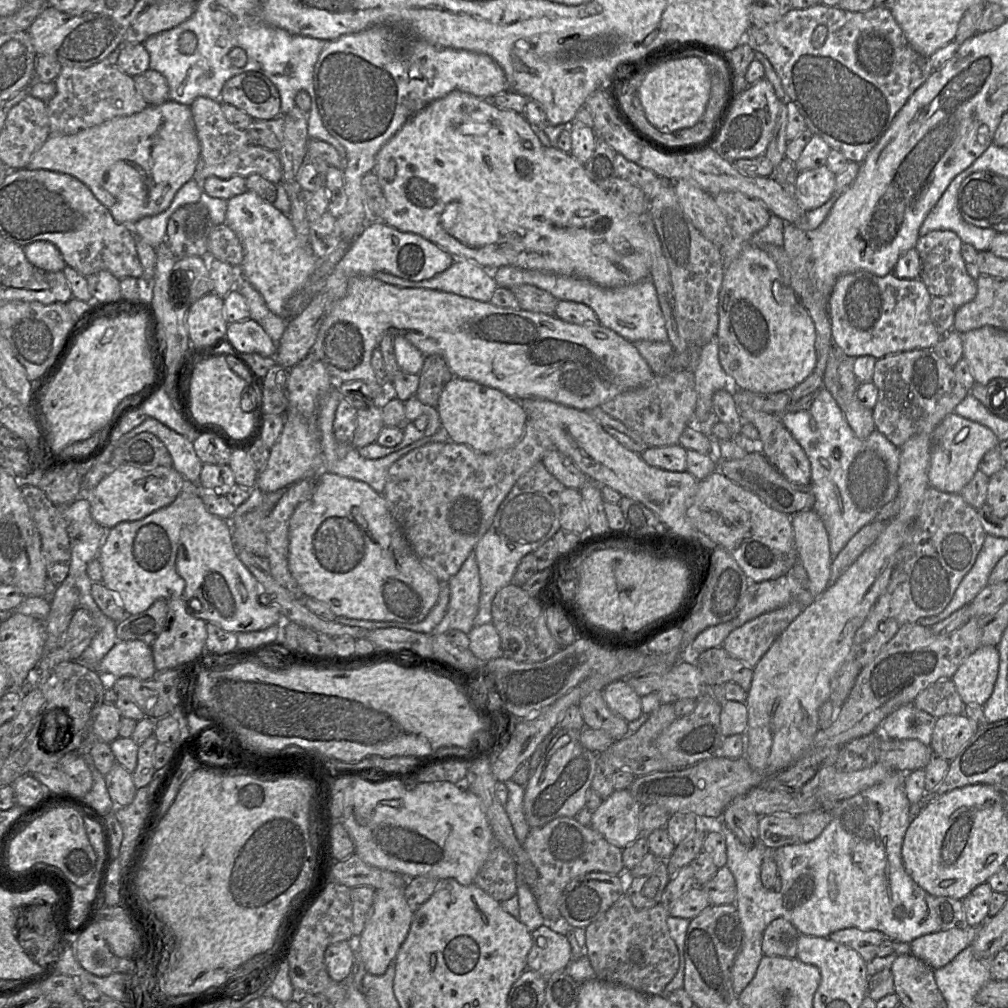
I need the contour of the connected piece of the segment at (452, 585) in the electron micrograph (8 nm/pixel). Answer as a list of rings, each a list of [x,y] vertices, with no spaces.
[[[474,551],[451,577],[448,585],[450,600],[447,612],[432,634],[443,634],[450,630],[460,630],[468,634],[474,628],[481,593],[479,568]]]

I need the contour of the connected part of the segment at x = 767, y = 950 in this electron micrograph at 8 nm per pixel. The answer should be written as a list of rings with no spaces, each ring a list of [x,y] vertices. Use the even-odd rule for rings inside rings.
[[[784,918],[773,920],[765,929],[762,939],[763,955],[769,957],[797,957],[800,932]]]

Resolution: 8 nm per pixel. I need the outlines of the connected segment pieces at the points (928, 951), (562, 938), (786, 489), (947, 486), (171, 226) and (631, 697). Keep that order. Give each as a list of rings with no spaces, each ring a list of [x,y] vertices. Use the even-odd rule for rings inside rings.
[[[965,926],[962,929],[941,930],[914,939],[910,954],[938,969],[951,962],[969,946],[978,933],[979,927]]]
[[[543,924],[531,932],[532,947],[527,956],[527,968],[545,977],[565,970],[572,959],[570,943],[565,935]]]
[[[760,451],[749,452],[742,459],[722,459],[718,471],[734,483],[759,496],[769,507],[792,516],[804,510],[813,510],[816,496],[810,485],[804,486],[789,481]]]
[[[953,412],[948,414],[931,434],[928,469],[930,486],[942,492],[960,493],[979,469],[979,463],[985,453],[998,447],[998,444],[998,438],[988,427]]]
[[[186,204],[169,218],[166,243],[177,258],[208,258],[208,235],[212,227],[214,225],[204,204]]]
[[[616,680],[603,690],[603,697],[608,707],[627,722],[638,719],[642,712],[641,696],[626,680]]]

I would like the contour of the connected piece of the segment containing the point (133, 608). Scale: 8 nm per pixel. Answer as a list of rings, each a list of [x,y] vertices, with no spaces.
[[[185,480],[185,486],[172,504],[141,520],[121,522],[107,531],[96,559],[101,564],[102,583],[117,596],[127,615],[144,612],[158,599],[171,600],[182,597],[185,582],[177,573],[175,561],[181,530],[185,525],[194,522],[193,498],[197,496],[202,497],[199,483]]]

